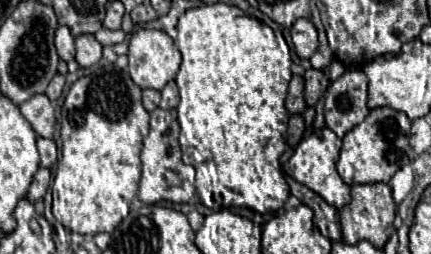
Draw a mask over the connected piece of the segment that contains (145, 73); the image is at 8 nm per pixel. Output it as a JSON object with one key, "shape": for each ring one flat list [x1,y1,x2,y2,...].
{"shape":[[140,29,130,37,128,73,142,89,162,89,180,69,180,51,158,29]]}

